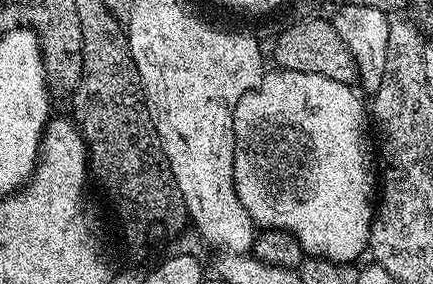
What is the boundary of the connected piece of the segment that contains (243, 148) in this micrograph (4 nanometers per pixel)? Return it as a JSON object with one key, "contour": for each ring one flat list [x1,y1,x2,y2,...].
{"contour":[[281,69,271,70,269,73,263,74,261,83,254,88,253,91,242,95,240,101,234,110,234,188,236,189,236,197,240,197,240,205,244,205,244,209,248,211,248,217,252,217,252,221,259,228,265,229,280,229,292,233,292,237,296,237,296,241,302,246,303,252,309,253,315,259,331,259,333,263,348,263,353,264,354,259,358,259,361,255,365,256,368,251,370,242,370,226,374,220,374,212,376,210,376,151,372,146,372,139,366,136,366,127,368,131,368,107,362,104,363,96,349,83,341,83,340,81,332,81,332,77,320,77,320,73,300,73,299,71,283,71]]}

